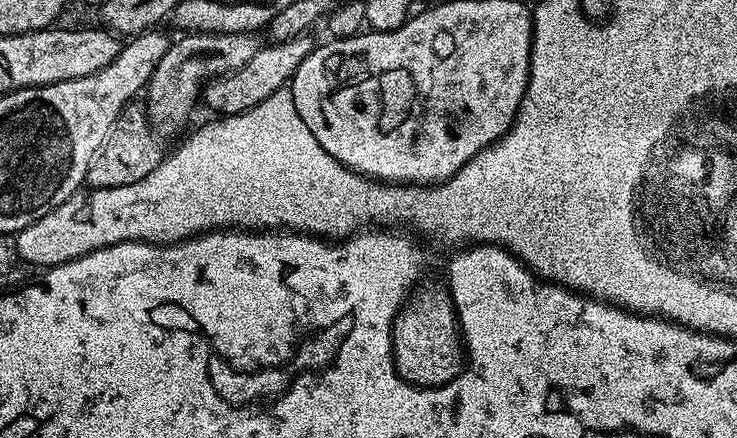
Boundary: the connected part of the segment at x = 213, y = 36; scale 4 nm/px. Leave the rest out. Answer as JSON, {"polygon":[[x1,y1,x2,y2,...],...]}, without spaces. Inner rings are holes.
{"polygon":[[247,32,187,33,178,38,169,45,144,89,146,111,153,129,168,136,185,131,184,123,191,118,209,80,241,69,262,47,260,38]]}

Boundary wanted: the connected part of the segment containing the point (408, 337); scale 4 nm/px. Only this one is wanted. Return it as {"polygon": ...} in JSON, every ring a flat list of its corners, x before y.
{"polygon":[[445,288,415,291,392,323,392,357,396,372,408,384,436,388,449,384,464,369,464,347,459,316,451,293]]}

